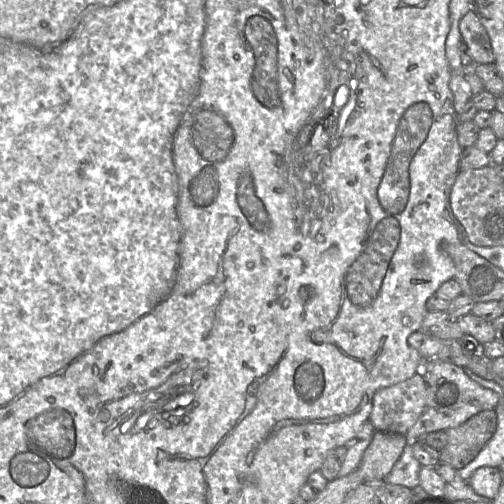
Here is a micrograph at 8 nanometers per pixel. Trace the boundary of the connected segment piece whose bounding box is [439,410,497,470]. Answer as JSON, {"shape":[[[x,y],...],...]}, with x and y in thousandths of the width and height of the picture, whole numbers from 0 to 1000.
{"shape":[[[960,813],[915,843],[883,853],[887,881],[873,895],[871,919],[913,933],[938,915],[986,849],[982,813]]]}

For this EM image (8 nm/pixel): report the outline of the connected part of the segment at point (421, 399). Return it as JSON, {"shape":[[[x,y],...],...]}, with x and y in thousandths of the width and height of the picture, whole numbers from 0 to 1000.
{"shape":[[[825,740],[786,764],[748,774],[732,833],[746,855],[806,863],[841,817],[845,800],[845,758],[837,740]]]}

